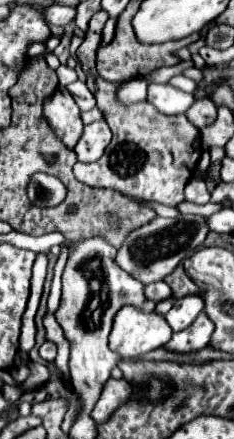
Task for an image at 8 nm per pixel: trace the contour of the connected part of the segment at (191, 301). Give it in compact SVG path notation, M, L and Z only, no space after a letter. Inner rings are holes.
M187 295L183 299L177 299L173 309L165 317L173 331L183 331L195 321L195 317L201 311L203 311L203 301L197 295Z

